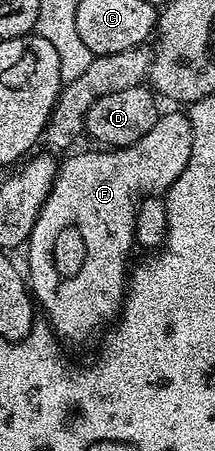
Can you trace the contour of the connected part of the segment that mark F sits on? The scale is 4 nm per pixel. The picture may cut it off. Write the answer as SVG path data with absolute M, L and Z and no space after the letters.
M162 112L155 127L151 127L139 143L131 143L126 149L106 148L97 151L101 153L77 153L58 164L53 186L27 242L27 285L32 300L39 306L40 312L42 309L49 316L48 324L62 342L85 341L96 329L104 330L110 323L116 322L125 303L127 270L131 265L129 252L135 249L136 211L145 197L168 193L175 179L183 175L183 167L187 167L187 159L191 159L192 142L193 128L188 116L184 112Z

